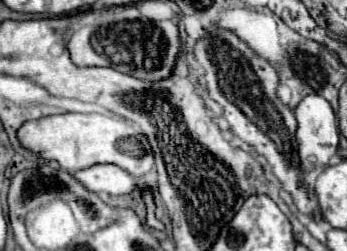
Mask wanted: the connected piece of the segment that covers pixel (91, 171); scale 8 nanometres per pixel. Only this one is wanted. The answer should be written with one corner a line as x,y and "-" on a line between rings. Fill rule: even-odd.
95,164
91,168
83,168
75,172
75,178
89,188
91,192
107,192
107,194
129,194
137,190
135,176
129,176
129,172
117,168
115,164

